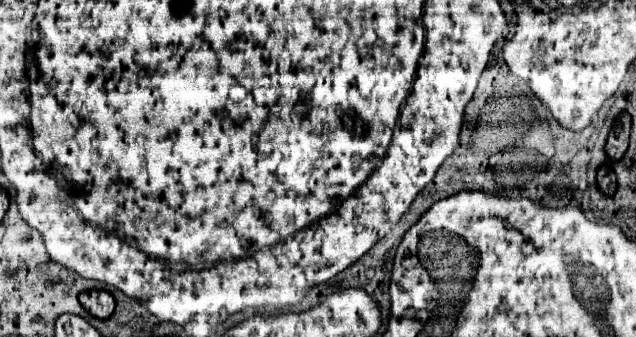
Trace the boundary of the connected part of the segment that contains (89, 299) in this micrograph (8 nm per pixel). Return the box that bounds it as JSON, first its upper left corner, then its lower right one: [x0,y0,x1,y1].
[80,290,114,318]

